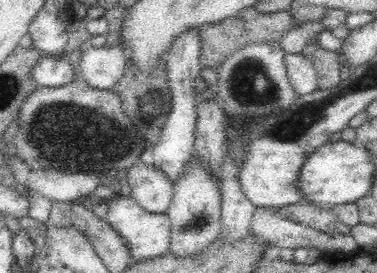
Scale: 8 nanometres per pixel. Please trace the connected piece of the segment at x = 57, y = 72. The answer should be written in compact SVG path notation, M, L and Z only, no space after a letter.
M39 56L30 74L36 85L44 88L60 87L75 77L69 59L64 56Z

